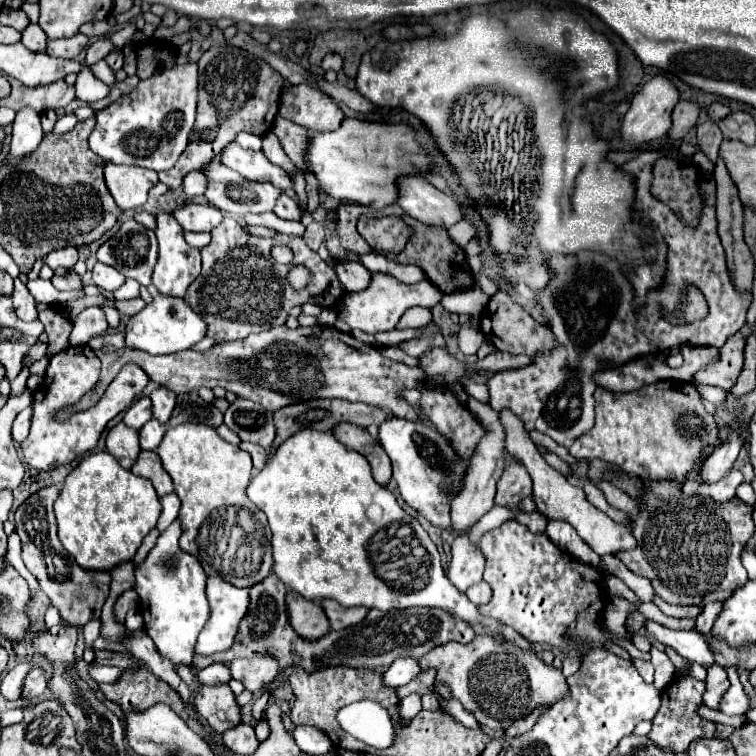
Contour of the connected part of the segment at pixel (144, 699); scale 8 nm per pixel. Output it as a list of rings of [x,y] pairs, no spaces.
[[[140,669],[138,673],[124,673],[116,683],[106,683],[98,687],[100,693],[118,703],[124,713],[132,711],[144,711],[150,705],[166,703],[170,705],[182,719],[188,719],[186,707],[180,699],[180,695],[166,683],[160,681],[156,675],[152,675],[148,669]]]

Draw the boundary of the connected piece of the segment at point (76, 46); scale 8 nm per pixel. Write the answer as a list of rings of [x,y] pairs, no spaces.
[[[82,33],[74,35],[74,37],[68,37],[68,39],[56,39],[56,41],[48,41],[48,47],[46,47],[46,53],[52,55],[52,57],[62,57],[62,59],[76,59],[84,49],[86,45],[90,43],[90,39]]]

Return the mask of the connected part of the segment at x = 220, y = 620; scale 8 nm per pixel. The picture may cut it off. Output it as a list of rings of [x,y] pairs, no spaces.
[[[210,577],[206,583],[206,597],[210,603],[210,617],[198,635],[196,653],[212,655],[226,651],[234,643],[238,623],[248,609],[248,589],[238,589]]]

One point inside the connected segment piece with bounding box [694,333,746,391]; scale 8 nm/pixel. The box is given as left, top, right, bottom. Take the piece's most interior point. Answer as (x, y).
(723, 374)

